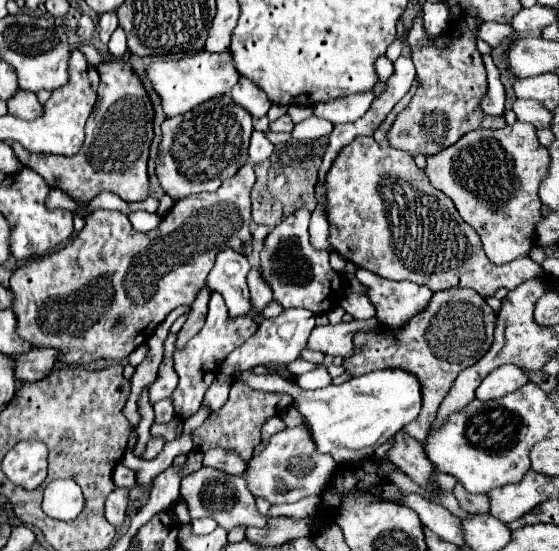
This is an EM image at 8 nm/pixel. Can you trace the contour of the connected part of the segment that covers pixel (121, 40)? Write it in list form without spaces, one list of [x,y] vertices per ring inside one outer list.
[[[117,28],[109,40],[109,54],[113,58],[121,58],[127,50],[127,36],[122,28]]]

